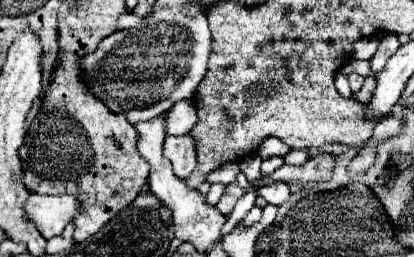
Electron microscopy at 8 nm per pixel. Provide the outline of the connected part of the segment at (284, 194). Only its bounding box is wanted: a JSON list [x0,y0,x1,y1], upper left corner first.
[258,183,290,205]

